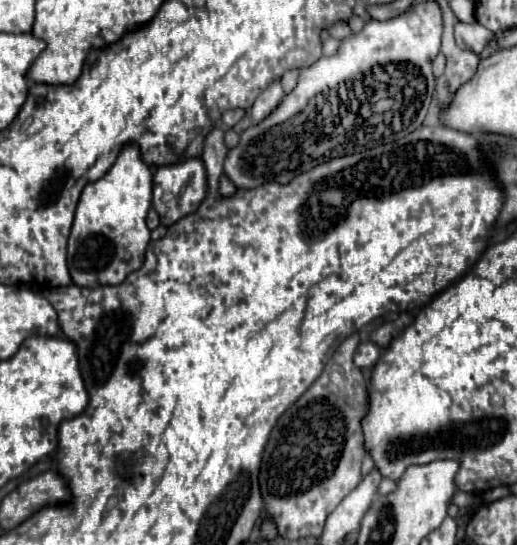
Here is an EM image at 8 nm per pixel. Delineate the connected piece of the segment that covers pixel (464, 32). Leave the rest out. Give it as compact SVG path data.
M457 22L455 24L455 42L463 50L471 50L471 52L481 54L485 44L495 40L495 36L497 36L497 32L483 28L479 22L473 22L473 24Z

